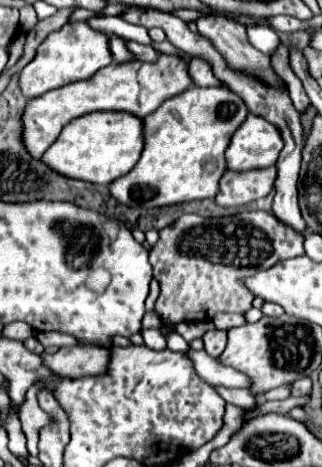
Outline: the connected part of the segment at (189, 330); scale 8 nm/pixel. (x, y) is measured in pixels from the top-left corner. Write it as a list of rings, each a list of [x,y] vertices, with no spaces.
[[[187,322],[187,324],[173,324],[171,326],[171,330],[181,334],[187,342],[191,342],[195,338],[201,338],[211,328],[213,328],[213,322]]]

